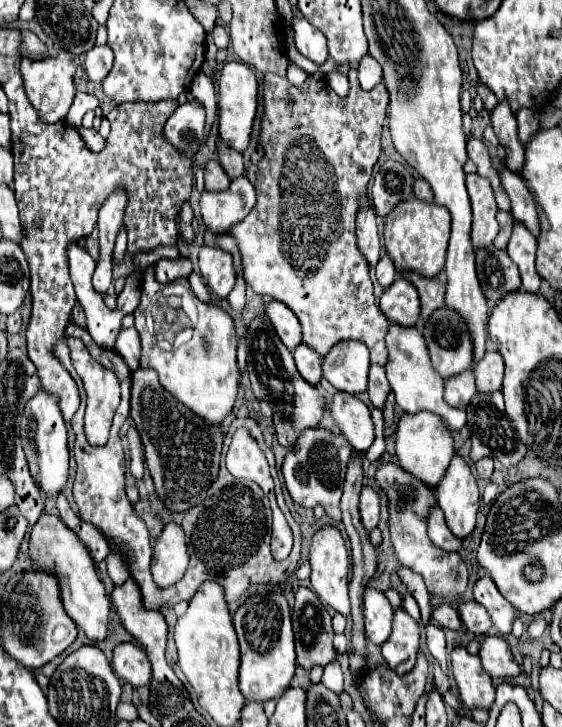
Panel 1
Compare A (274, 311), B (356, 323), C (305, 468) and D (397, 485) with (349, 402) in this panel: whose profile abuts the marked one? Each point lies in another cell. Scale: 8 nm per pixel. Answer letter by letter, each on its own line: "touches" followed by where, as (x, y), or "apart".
A: apart
B: apart
C: touches (348, 441)
D: apart

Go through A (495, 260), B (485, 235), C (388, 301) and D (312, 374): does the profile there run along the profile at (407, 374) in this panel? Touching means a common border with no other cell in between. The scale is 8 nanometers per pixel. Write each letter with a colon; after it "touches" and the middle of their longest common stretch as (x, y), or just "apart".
A: apart
B: apart
C: touches (403, 325)
D: apart

